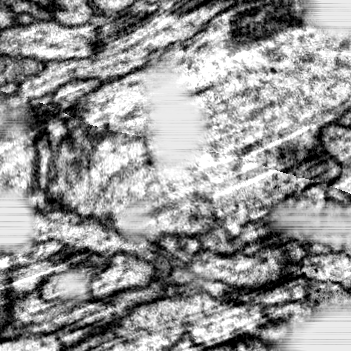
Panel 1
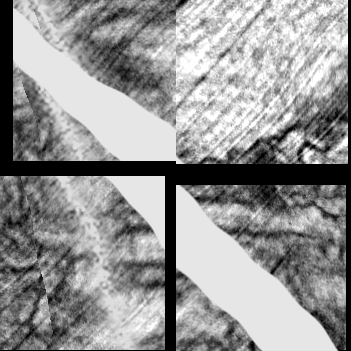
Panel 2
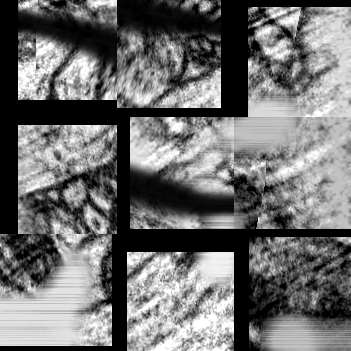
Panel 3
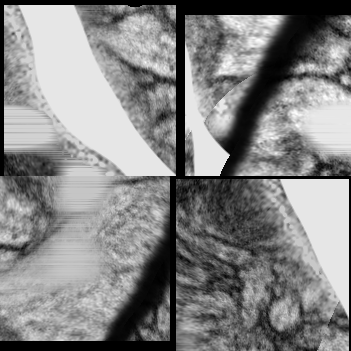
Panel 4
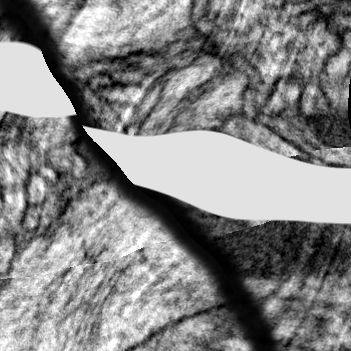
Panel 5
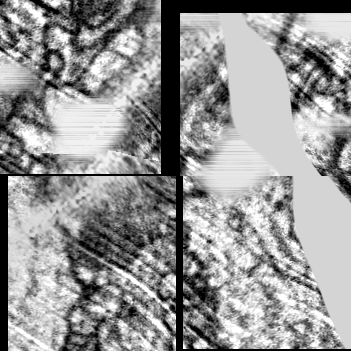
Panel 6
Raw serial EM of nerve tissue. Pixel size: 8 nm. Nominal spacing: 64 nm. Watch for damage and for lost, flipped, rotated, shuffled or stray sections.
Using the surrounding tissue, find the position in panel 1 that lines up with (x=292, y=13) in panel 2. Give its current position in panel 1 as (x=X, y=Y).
(x=270, y=76)

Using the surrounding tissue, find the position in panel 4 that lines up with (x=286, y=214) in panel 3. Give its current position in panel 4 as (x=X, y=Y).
(x=193, y=35)

